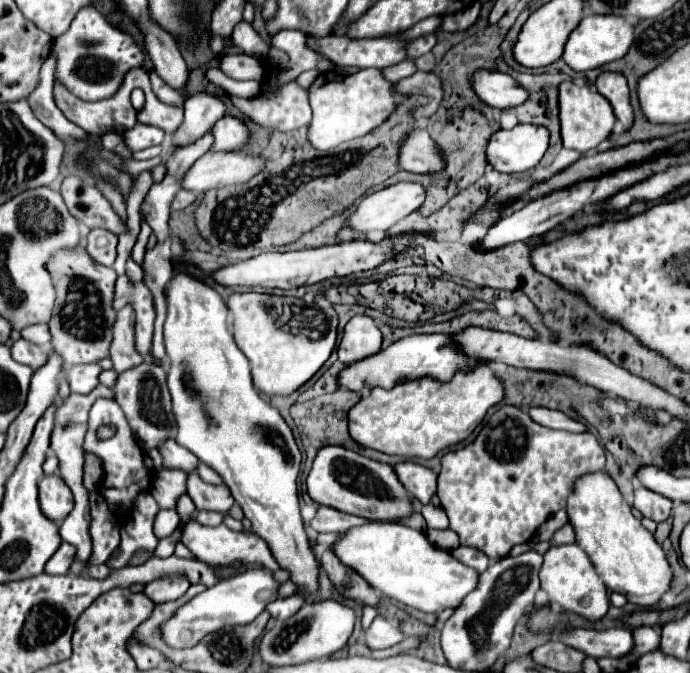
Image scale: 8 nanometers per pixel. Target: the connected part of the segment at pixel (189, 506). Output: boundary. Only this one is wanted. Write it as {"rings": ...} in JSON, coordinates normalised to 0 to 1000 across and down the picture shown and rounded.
{"rings":[[[265,734],[265,737],[259,740],[259,749],[257,749],[257,764],[259,764],[262,770],[271,770],[271,767],[280,764],[280,761],[283,761],[280,743],[277,743],[271,734]]]}

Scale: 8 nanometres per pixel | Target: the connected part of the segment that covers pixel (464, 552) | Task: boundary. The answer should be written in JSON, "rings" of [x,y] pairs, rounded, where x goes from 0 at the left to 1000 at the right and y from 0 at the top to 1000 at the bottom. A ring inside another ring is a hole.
{"rings":[[[665,811],[665,814],[662,814],[662,817],[657,817],[654,823],[657,823],[657,829],[662,829],[668,838],[674,838],[674,841],[686,844],[691,853],[703,850],[703,847],[706,847],[706,841],[709,841],[709,829],[706,829],[706,826],[700,826],[700,820],[688,817],[688,814]]]}

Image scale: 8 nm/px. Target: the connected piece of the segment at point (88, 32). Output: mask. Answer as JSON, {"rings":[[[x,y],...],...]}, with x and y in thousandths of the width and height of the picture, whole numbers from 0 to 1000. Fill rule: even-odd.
{"rings":[[[126,9],[112,18],[100,45],[80,56],[77,80],[83,83],[80,119],[103,140],[117,143],[164,143],[167,131],[178,119],[178,110],[187,101],[204,98],[207,92],[207,80],[196,59],[172,42],[161,39],[138,9]]]}

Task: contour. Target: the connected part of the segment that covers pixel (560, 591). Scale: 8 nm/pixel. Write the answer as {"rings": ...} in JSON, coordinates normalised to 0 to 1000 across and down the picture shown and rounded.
{"rings":[[[839,808],[799,811],[787,826],[781,862],[784,862],[784,877],[793,880],[796,895],[801,900],[848,915],[851,921],[871,921],[880,912],[883,903],[880,874],[868,859],[868,853],[859,847],[859,838],[848,823],[848,817],[839,814]]]}

